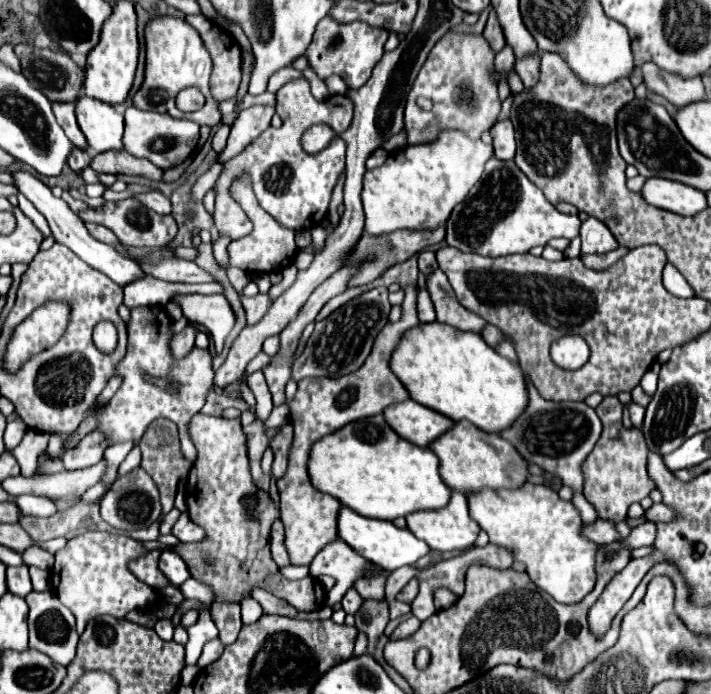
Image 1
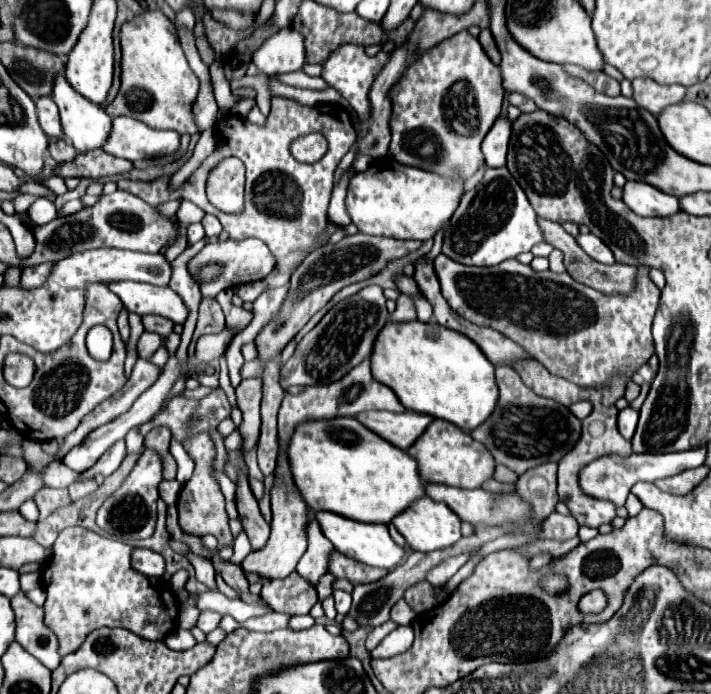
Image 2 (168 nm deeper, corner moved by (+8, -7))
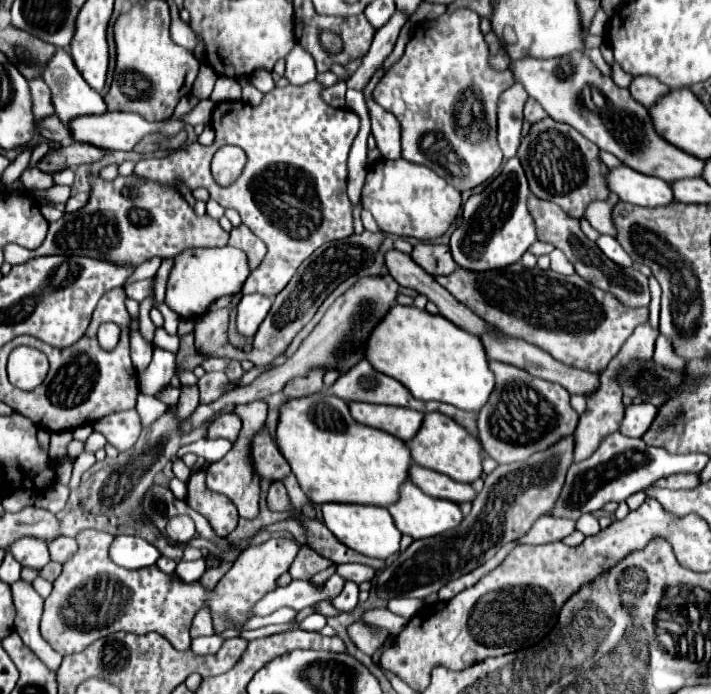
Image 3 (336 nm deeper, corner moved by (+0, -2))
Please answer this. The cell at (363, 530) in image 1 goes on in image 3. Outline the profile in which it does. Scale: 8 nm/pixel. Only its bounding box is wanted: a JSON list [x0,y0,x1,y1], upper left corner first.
[322,503,400,559]

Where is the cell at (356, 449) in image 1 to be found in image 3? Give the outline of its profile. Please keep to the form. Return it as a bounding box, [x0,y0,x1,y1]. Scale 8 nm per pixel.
[276,393,412,507]

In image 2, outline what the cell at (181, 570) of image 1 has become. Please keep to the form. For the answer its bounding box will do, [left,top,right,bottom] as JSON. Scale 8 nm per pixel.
[130,548,164,576]

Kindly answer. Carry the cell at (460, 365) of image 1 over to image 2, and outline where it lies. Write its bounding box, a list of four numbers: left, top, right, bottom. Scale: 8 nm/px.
[370,322,496,432]

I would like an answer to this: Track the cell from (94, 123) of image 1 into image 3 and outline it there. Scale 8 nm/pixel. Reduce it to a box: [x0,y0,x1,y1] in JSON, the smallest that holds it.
[42,49,108,125]

